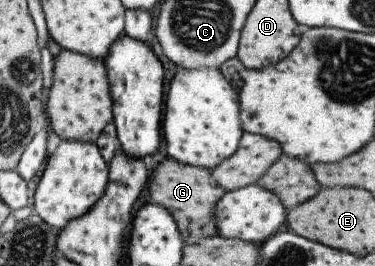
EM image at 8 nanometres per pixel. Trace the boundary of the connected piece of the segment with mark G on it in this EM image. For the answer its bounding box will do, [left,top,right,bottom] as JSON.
[147,158,225,244]

